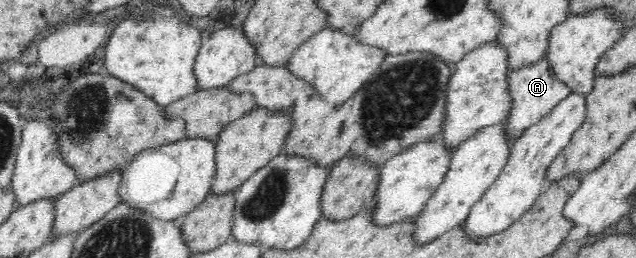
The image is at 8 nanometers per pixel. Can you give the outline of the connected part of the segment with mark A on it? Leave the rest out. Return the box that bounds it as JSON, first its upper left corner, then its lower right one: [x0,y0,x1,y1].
[505,57,571,140]

